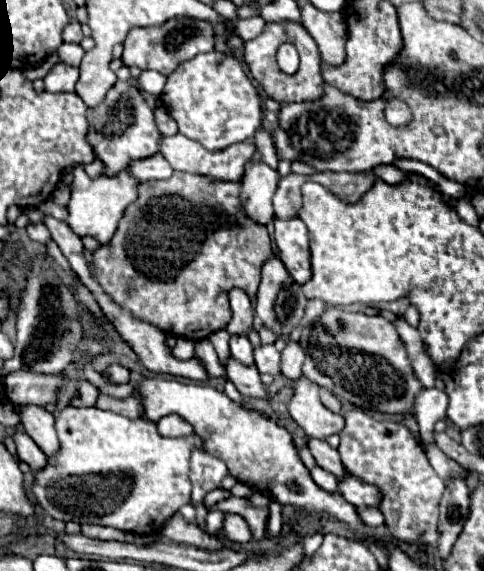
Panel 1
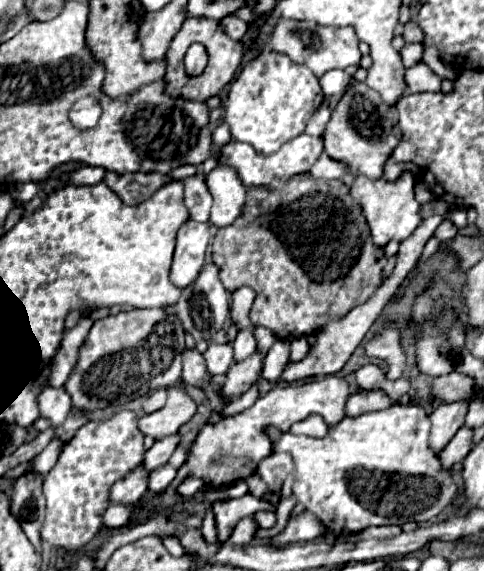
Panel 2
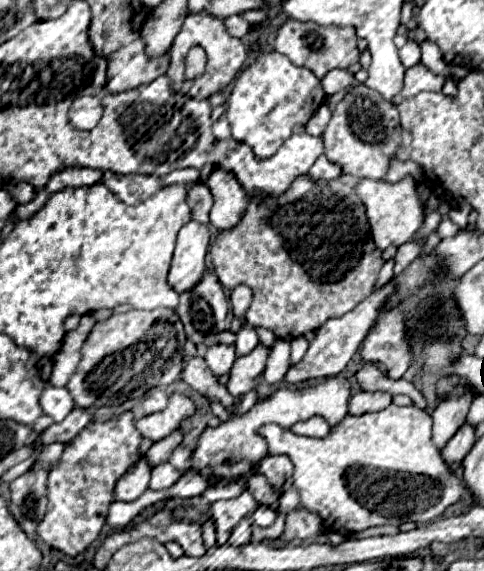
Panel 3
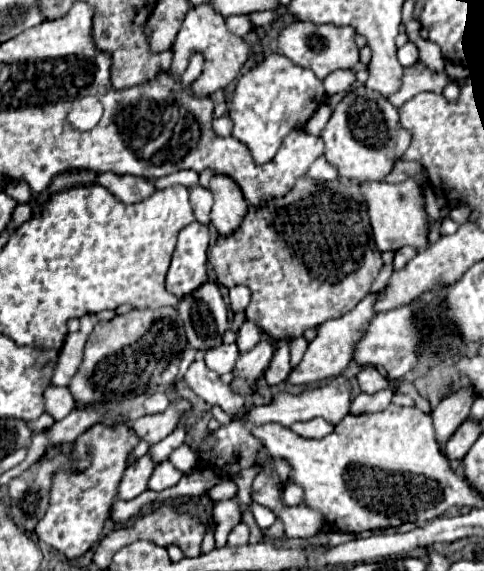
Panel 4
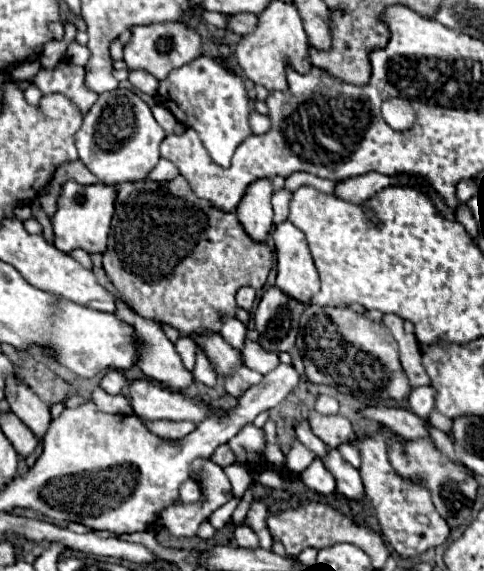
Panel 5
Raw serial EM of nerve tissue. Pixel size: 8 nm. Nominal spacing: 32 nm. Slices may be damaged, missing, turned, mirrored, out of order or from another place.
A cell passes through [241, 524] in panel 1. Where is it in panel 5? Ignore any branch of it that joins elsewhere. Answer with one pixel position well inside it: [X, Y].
[246, 538]

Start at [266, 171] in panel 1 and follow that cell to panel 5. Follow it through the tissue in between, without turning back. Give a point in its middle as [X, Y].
[255, 214]

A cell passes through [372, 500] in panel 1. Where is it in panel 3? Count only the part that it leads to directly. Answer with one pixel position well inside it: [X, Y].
[133, 485]

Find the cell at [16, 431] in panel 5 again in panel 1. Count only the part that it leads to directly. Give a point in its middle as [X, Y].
[27, 451]

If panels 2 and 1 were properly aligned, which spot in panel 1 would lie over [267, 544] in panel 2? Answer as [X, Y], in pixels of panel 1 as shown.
[216, 544]

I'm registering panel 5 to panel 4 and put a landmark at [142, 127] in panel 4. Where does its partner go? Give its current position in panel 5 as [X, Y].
[341, 127]

